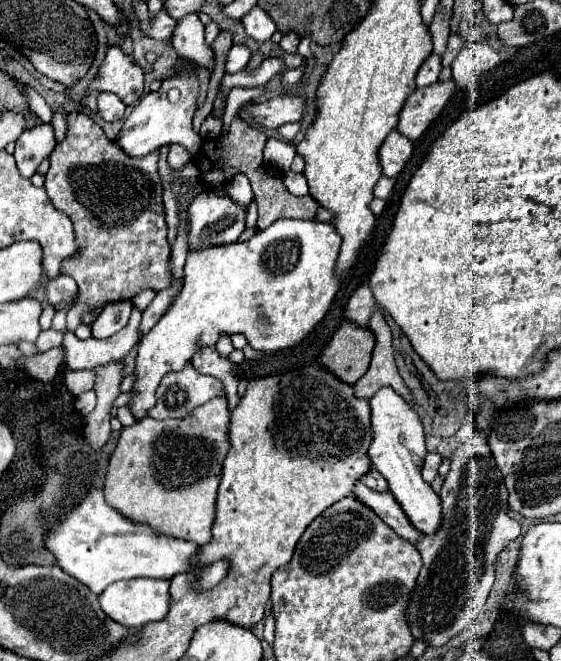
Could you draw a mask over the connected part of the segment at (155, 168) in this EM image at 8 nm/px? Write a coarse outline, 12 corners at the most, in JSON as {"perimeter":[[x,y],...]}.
{"perimeter":[[81,112],[45,190],[75,228],[61,264],[95,304],[171,284],[159,150],[123,156]]}

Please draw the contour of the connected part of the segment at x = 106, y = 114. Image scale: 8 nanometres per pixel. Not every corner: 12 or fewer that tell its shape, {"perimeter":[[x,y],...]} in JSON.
{"perimeter":[[101,92],[99,116],[105,122],[123,118],[125,104],[115,94]]}

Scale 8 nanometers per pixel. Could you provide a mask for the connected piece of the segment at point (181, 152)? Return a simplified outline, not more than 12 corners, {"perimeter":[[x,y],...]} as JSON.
{"perimeter":[[179,144],[169,146],[167,162],[180,170],[189,162],[189,154]]}

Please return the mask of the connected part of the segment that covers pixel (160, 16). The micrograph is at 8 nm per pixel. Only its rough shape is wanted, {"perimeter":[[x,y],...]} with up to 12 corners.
{"perimeter":[[165,10],[153,22],[143,18],[143,32],[157,40],[171,40],[177,20]]}

